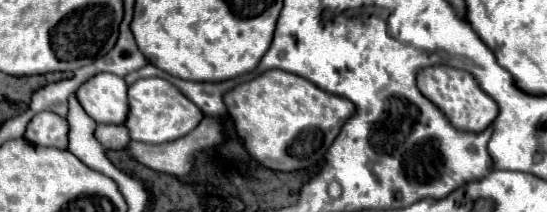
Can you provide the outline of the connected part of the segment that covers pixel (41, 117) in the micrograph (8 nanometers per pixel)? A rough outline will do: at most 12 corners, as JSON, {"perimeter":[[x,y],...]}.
{"perimeter":[[56,113],[32,117],[24,137],[40,147],[66,149],[68,123]]}

